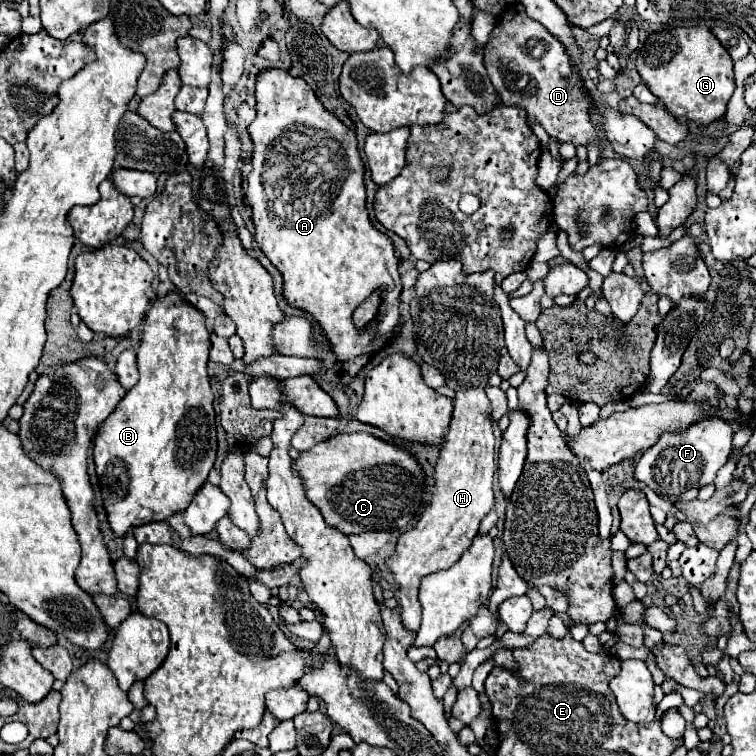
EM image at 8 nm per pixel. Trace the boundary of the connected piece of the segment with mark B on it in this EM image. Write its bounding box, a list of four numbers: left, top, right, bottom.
[94,291,216,535]

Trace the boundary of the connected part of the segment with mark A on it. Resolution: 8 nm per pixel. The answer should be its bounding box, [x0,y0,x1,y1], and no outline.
[246,69,402,363]

